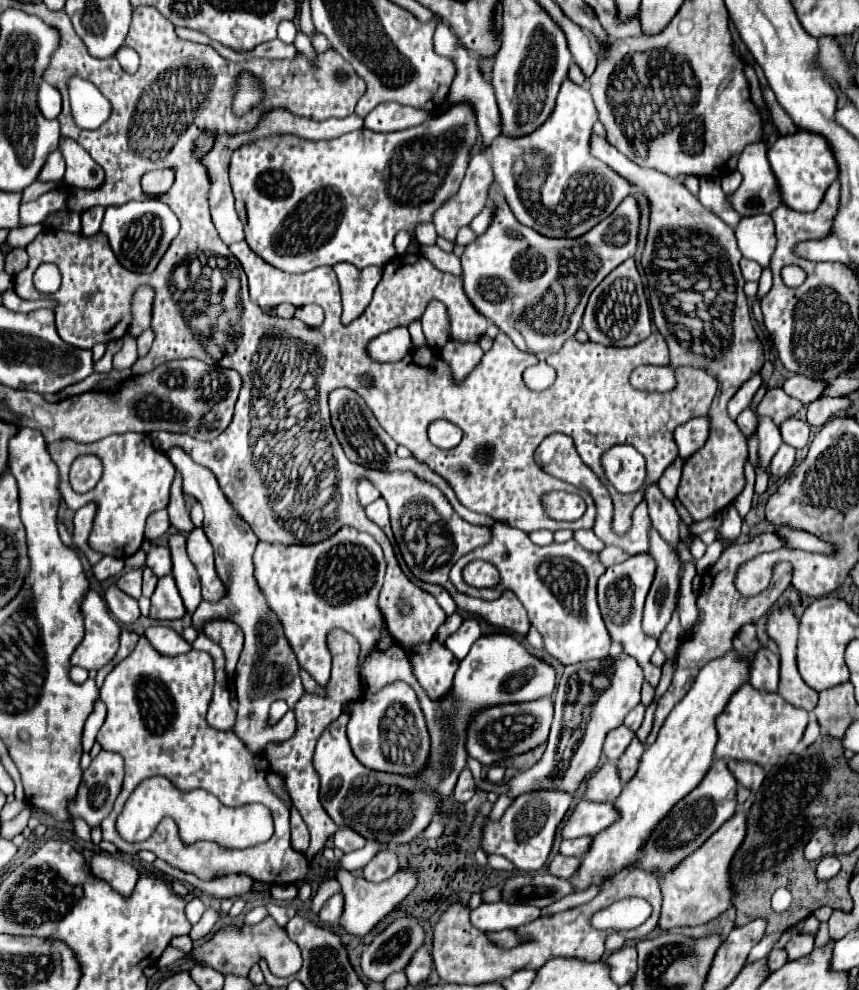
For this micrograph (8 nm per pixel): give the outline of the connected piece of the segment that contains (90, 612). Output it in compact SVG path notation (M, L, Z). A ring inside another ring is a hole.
M92 589L85 595L81 612L85 618L85 638L73 652L71 664L87 670L99 670L117 652L117 622L111 618L104 599Z

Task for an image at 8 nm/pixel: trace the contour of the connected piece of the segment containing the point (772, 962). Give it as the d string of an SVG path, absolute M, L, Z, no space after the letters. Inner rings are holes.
M773 950L773 952L769 954L769 958L767 958L769 972L779 970L779 968L781 968L785 962L787 962L787 954L785 954L785 950Z

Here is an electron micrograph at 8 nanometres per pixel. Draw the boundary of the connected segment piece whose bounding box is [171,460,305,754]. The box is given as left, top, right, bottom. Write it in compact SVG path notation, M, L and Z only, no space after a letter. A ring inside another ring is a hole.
M171 460L171 464L181 472L183 478L183 492L191 494L195 500L203 504L203 532L209 538L211 546L215 548L215 566L221 582L227 586L227 596L219 602L201 602L199 608L193 614L193 628L199 632L197 640L191 644L195 650L205 650L213 656L215 660L215 670L223 672L225 668L225 654L219 644L215 644L211 638L203 634L203 622L211 618L225 618L235 622L245 636L243 652L237 662L237 700L239 700L239 710L237 710L237 724L235 724L235 734L245 742L249 750L255 750L255 754L261 754L263 748L269 742L285 742L287 738L293 738L293 734L267 734L267 714L269 706L275 700L285 700L289 708L295 708L295 702L305 694L305 688L301 684L301 666L295 658L295 652L291 650L283 626L279 626L279 618L275 618L275 612L267 606L267 600L263 598L263 592L259 592L259 586L255 582L253 574L253 552L257 546L257 538L243 522L235 510L229 506L225 494L219 490L219 484L213 476L211 470L205 466L195 464L193 460Z

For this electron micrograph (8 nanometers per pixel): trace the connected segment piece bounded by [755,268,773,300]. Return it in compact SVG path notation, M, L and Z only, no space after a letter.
M769 268L763 270L763 274L761 274L761 278L759 278L759 290L757 290L757 294L755 294L755 300L761 300L761 298L771 290L771 280L773 280L771 270L769 270Z

